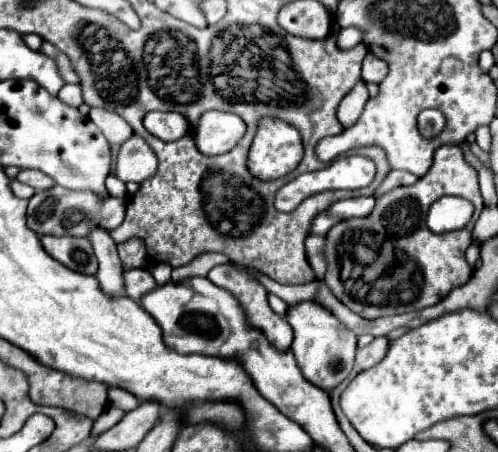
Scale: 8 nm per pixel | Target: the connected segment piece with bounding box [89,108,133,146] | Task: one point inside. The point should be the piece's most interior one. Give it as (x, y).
(116, 131)

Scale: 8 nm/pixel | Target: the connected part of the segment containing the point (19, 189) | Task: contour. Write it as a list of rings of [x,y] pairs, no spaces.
[[[17,180],[11,182],[11,190],[13,190],[13,194],[15,194],[17,198],[31,198],[31,196],[35,194],[35,190],[33,190],[31,186],[27,186],[27,184],[23,184],[23,182],[17,182]]]

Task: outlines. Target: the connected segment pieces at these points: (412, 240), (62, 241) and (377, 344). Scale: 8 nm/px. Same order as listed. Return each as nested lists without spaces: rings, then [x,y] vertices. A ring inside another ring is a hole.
[[[443,146],[441,160],[433,160],[431,170],[419,182],[379,196],[369,216],[339,222],[327,232],[325,284],[349,310],[369,320],[439,304],[453,288],[463,286],[473,272],[465,260],[465,250],[471,244],[471,230],[481,208],[477,170],[465,160],[459,146]],[[443,196],[463,196],[475,206],[475,214],[463,230],[435,234],[425,226],[429,206]],[[365,242],[371,242],[371,250],[379,252],[379,266],[371,266],[371,270],[365,270]]]
[[[41,236],[41,244],[45,252],[61,262],[63,266],[83,272],[95,274],[97,272],[97,258],[91,250],[87,238],[73,238],[73,236]]]
[[[375,338],[375,340],[373,340],[371,344],[367,344],[365,348],[359,348],[351,376],[359,374],[359,372],[365,370],[365,368],[375,366],[379,360],[383,360],[385,352],[387,352],[387,338]]]

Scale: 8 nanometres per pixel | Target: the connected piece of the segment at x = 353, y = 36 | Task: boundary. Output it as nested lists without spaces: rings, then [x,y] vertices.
[[[355,26],[343,28],[343,30],[339,32],[337,42],[339,42],[339,48],[351,48],[351,46],[363,42],[363,30],[361,30],[361,28],[355,28]]]

